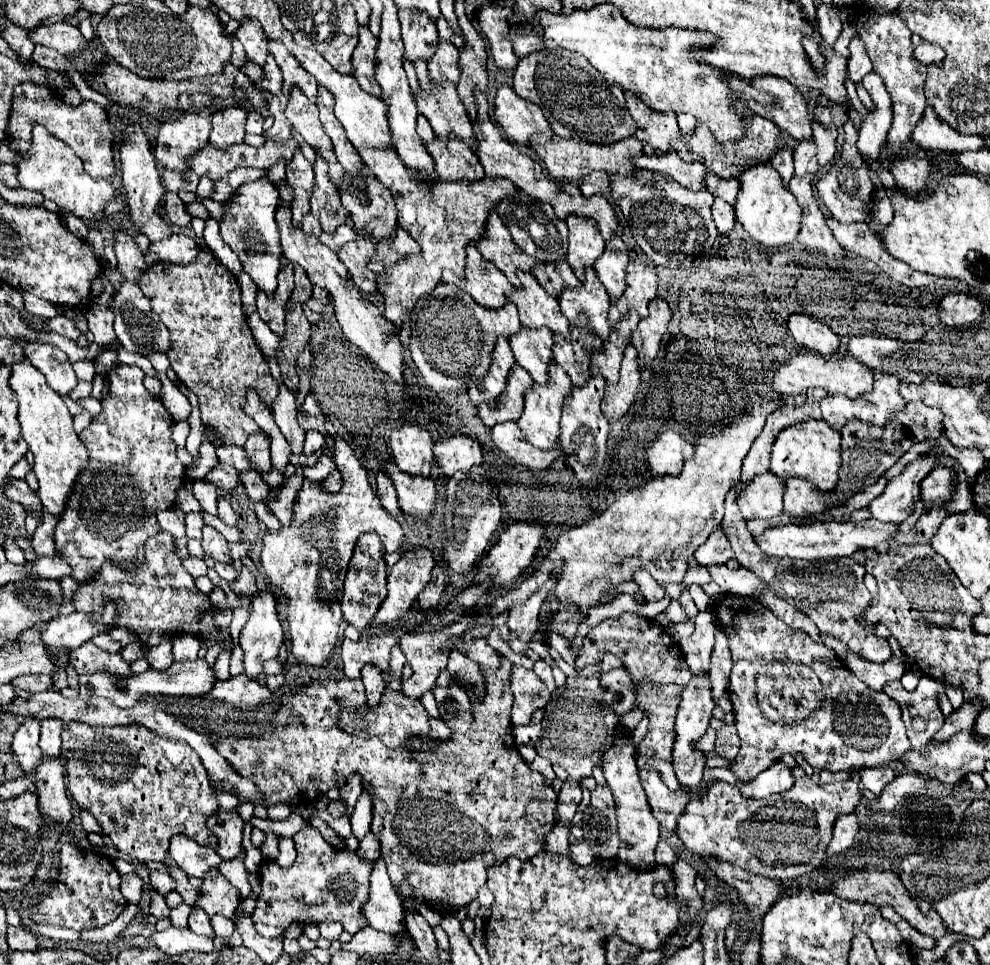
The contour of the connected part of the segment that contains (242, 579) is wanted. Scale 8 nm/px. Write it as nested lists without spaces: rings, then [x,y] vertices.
[[[242,568],[238,580],[232,584],[232,588],[234,588],[236,594],[244,594],[244,596],[248,596],[248,598],[252,596],[252,592],[256,590],[256,582],[254,582],[254,576],[250,574],[248,568]]]

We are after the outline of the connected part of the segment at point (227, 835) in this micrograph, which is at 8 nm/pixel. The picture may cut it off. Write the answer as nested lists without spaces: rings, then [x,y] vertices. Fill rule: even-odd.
[[[218,810],[216,816],[208,822],[208,830],[218,840],[216,854],[222,860],[232,860],[242,850],[242,818],[236,810]]]

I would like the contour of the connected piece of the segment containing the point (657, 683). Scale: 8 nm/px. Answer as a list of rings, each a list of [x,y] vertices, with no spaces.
[[[624,612],[620,618],[604,620],[590,630],[590,634],[584,640],[580,658],[576,660],[576,668],[594,664],[596,662],[594,658],[600,652],[610,652],[622,660],[624,670],[630,674],[630,678],[634,682],[636,704],[640,704],[640,708],[646,712],[646,716],[650,720],[648,734],[640,742],[638,768],[656,770],[658,776],[662,778],[662,782],[672,792],[678,790],[680,784],[672,770],[672,744],[676,738],[674,720],[676,720],[676,710],[678,710],[678,702],[680,702],[680,692],[682,692],[684,684],[688,684],[692,678],[680,646],[654,620],[640,616],[636,612]]]

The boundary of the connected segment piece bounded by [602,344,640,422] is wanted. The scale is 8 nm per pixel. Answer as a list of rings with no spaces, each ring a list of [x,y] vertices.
[[[632,344],[626,346],[620,380],[618,384],[606,384],[606,392],[602,398],[602,412],[608,422],[616,422],[636,400],[636,392],[640,388],[640,372],[638,372],[638,354]]]

